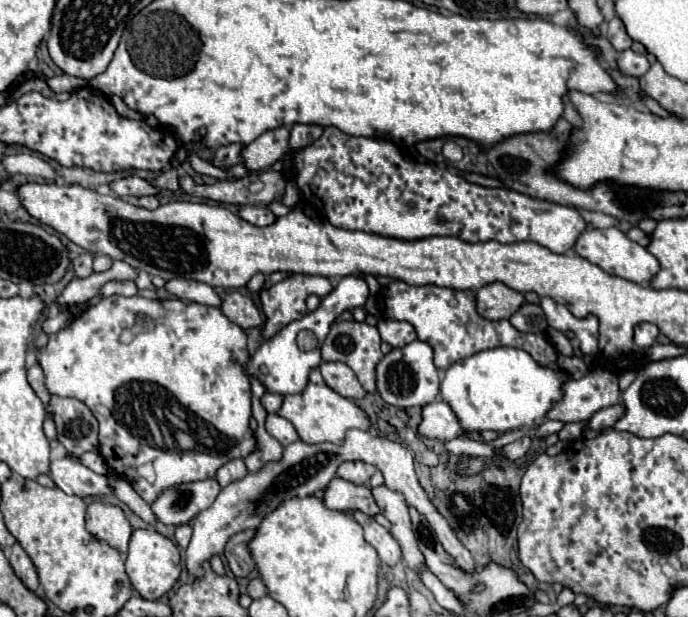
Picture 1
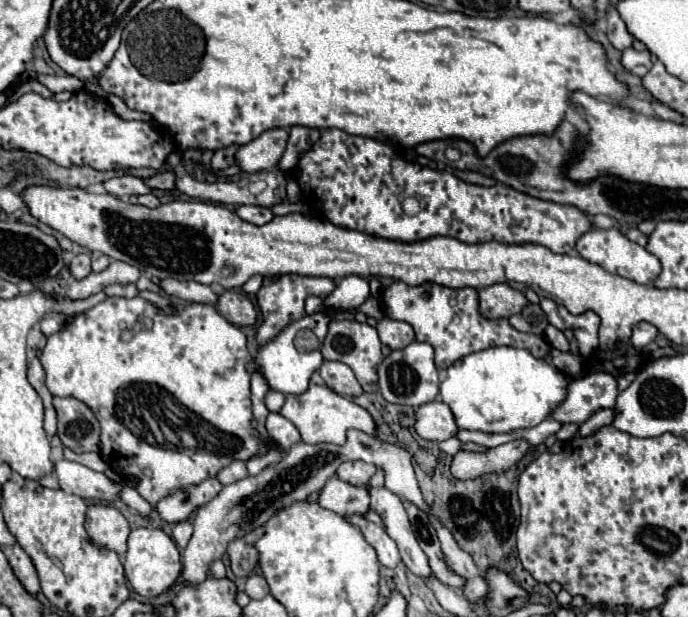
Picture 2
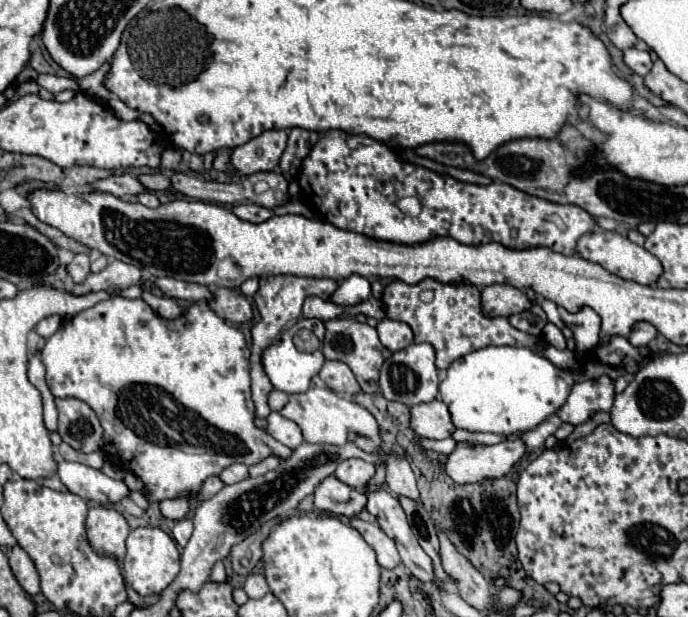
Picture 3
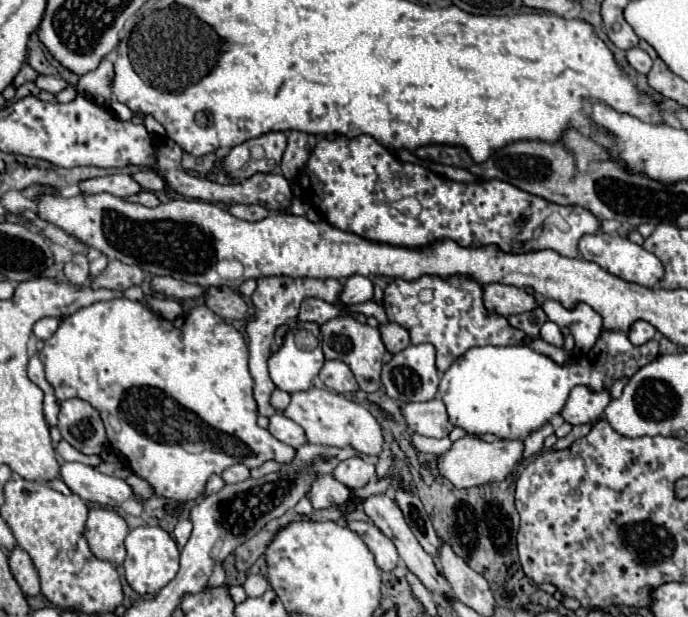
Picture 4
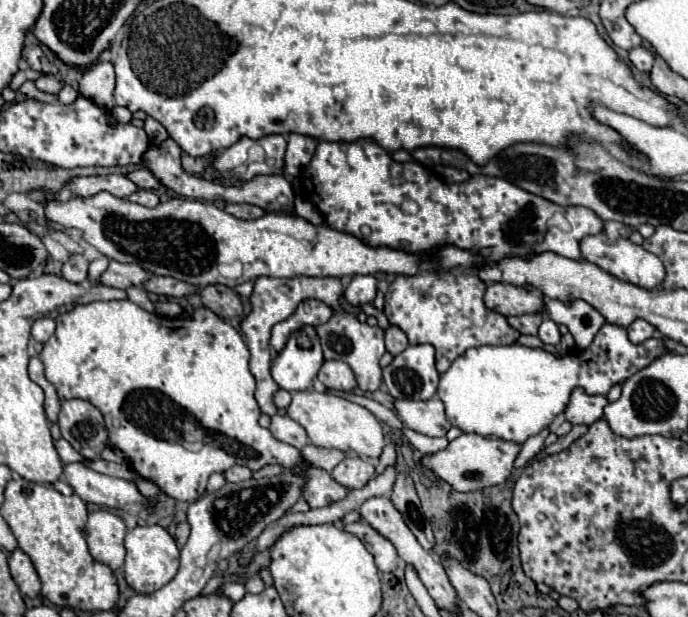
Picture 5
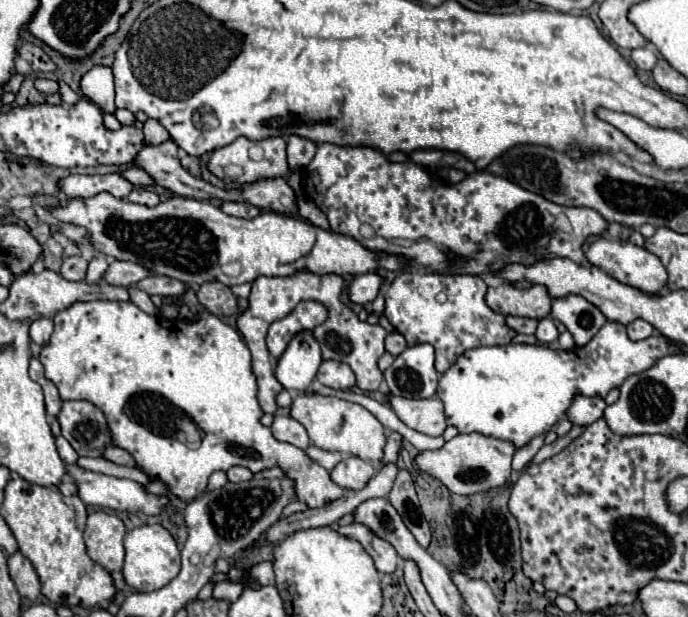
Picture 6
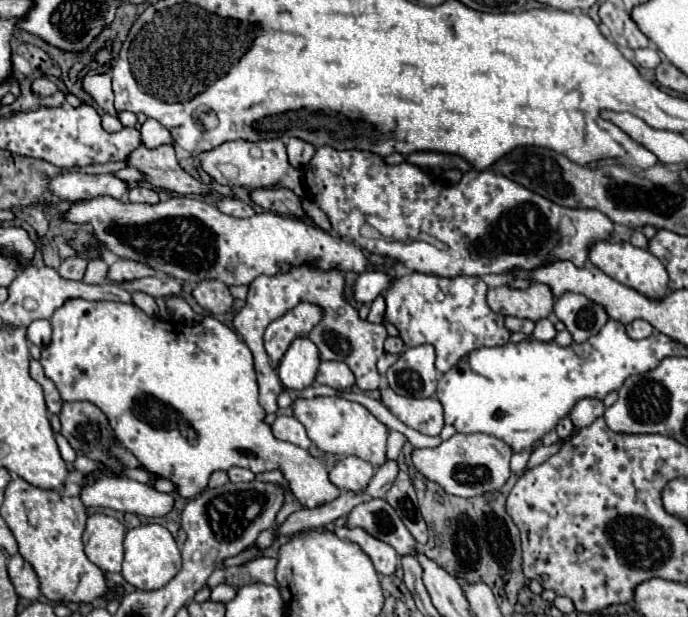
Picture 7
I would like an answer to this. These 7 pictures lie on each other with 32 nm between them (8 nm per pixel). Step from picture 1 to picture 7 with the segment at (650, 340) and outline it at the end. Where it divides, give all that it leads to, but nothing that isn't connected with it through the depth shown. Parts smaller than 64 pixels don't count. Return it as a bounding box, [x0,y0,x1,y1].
[626,320,654,340]

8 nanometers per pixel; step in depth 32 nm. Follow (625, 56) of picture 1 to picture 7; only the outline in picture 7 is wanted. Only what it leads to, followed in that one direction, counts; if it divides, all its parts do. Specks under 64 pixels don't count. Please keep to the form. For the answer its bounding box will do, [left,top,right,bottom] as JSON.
[636,48,660,68]

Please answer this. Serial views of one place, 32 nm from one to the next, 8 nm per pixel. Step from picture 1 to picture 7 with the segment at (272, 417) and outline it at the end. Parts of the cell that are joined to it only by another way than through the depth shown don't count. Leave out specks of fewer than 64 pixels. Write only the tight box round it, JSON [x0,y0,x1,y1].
[272,416,314,450]

